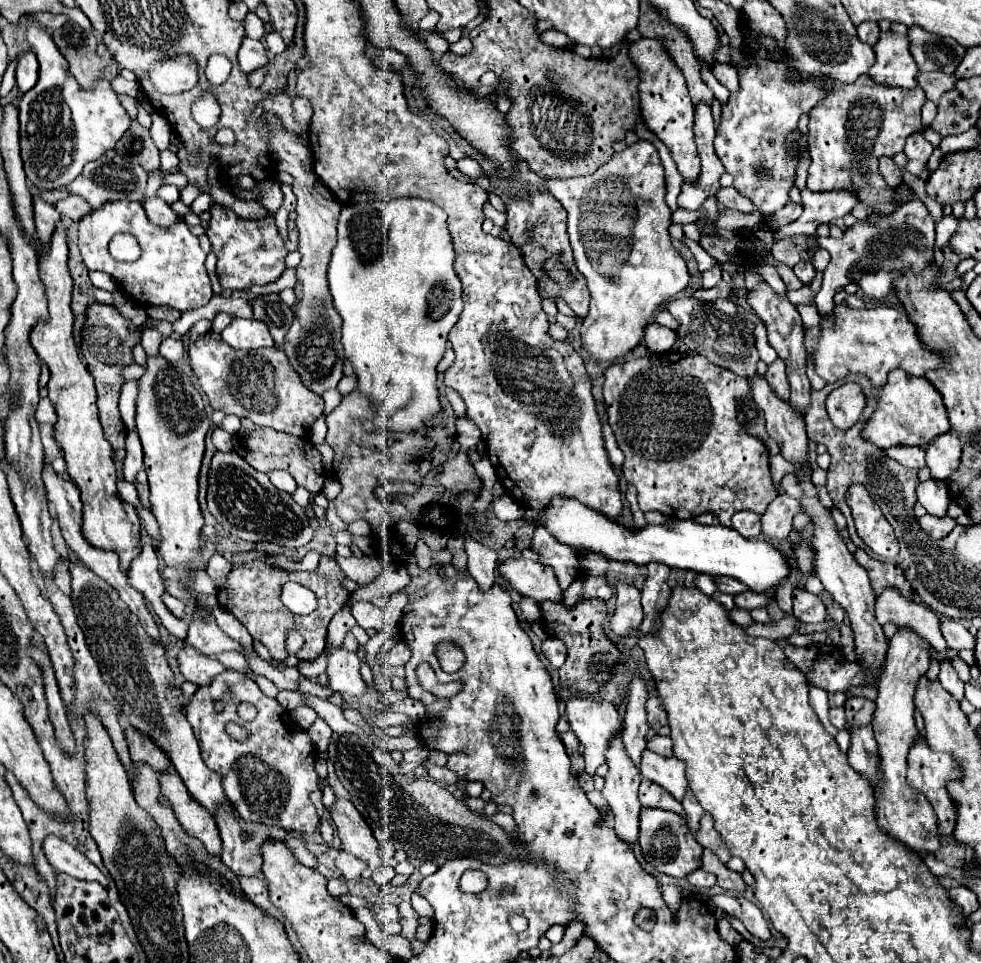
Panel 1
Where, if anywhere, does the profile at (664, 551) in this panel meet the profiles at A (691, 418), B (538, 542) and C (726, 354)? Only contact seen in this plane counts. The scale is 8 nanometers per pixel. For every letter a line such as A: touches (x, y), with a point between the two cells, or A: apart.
A: touches (681, 519)
B: touches (557, 539)
C: apart

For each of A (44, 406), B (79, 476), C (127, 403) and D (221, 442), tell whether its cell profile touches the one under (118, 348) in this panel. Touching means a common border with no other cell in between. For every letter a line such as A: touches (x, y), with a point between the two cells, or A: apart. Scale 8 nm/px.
A: apart
B: touches (96, 398)
C: touches (119, 409)
D: apart

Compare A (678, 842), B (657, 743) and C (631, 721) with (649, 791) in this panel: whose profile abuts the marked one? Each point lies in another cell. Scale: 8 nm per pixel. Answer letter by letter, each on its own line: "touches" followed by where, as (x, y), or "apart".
A: touches (664, 809)
B: apart
C: apart

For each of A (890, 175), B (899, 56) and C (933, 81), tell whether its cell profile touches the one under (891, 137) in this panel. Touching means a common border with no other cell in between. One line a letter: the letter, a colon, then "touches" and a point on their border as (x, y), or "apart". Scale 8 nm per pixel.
A: touches (881, 173)
B: touches (887, 85)
C: touches (923, 91)

